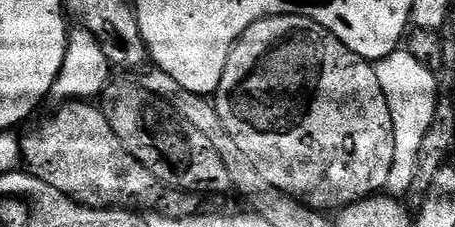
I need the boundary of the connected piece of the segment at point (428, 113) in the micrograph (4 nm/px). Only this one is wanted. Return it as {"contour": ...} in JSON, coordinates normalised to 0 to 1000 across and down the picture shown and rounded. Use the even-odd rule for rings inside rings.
{"contour":[[[895,211],[875,216],[857,247],[837,256],[824,278],[824,300],[831,370],[840,370],[840,405],[848,423],[848,458],[857,458],[857,511],[866,546],[866,722],[857,740],[857,793],[848,837],[855,859],[888,863],[903,828],[927,617],[954,529],[960,330],[919,264],[910,264]]]}

